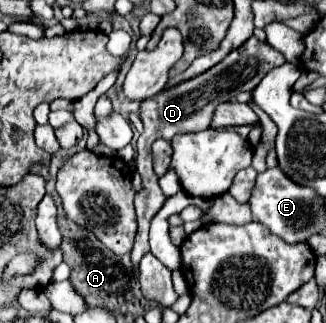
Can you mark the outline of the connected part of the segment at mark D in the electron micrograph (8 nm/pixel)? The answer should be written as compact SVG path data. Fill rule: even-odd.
M252 36L238 50L230 52L222 62L218 62L208 72L204 72L204 74L200 74L188 82L182 82L170 90L164 90L162 94L156 94L156 96L142 102L140 118L144 122L144 132L140 134L138 146L136 146L136 150L138 150L136 170L142 176L142 190L134 198L134 206L136 206L136 214L138 214L138 234L136 234L134 248L130 252L134 266L138 266L142 256L150 252L150 248L148 248L150 220L154 218L154 214L158 214L158 210L162 208L162 204L166 200L166 196L162 194L162 190L158 186L158 176L152 170L152 158L150 158L152 142L156 142L158 138L166 138L170 142L176 134L206 130L210 126L212 114L214 114L218 104L232 100L240 92L250 92L264 78L264 74L268 74L276 66L282 66L284 62L286 62L286 58L282 52L274 50L270 44L260 42L258 38Z

